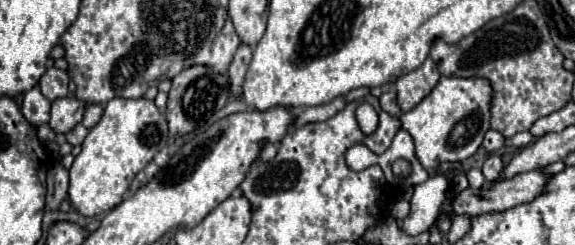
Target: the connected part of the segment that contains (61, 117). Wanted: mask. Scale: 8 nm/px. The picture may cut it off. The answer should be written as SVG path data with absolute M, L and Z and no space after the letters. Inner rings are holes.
M74 96L58 98L58 100L52 102L48 126L56 134L66 134L66 132L70 132L82 120L84 110L86 110L86 104L80 102L80 100L76 100Z

